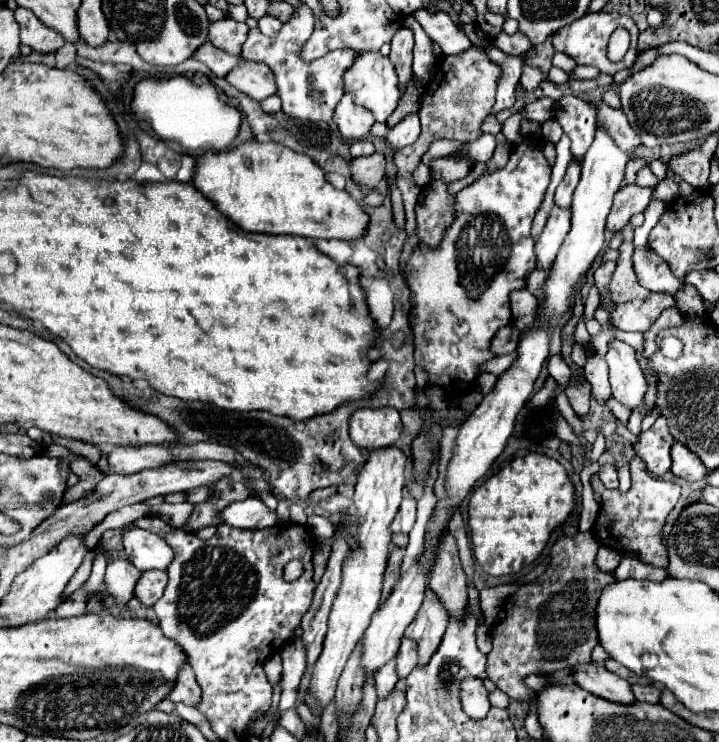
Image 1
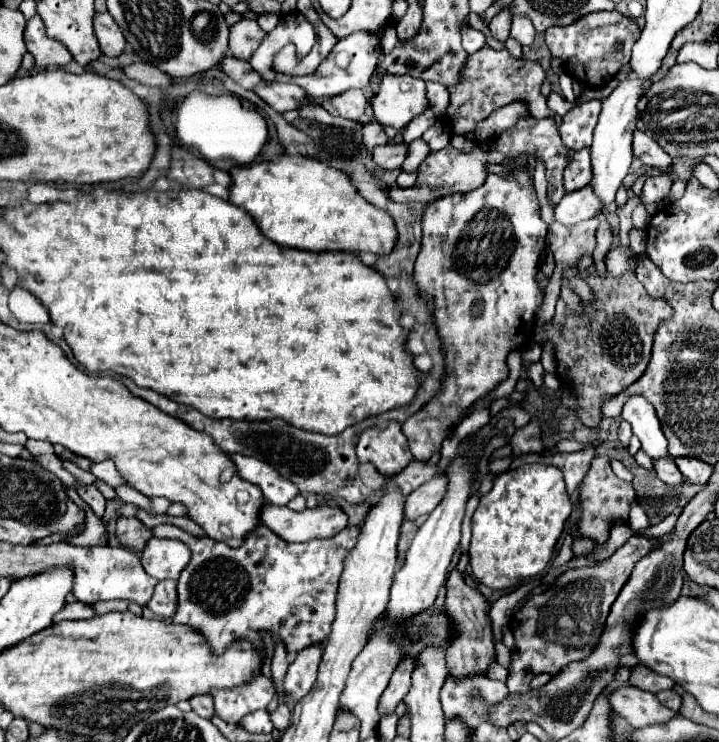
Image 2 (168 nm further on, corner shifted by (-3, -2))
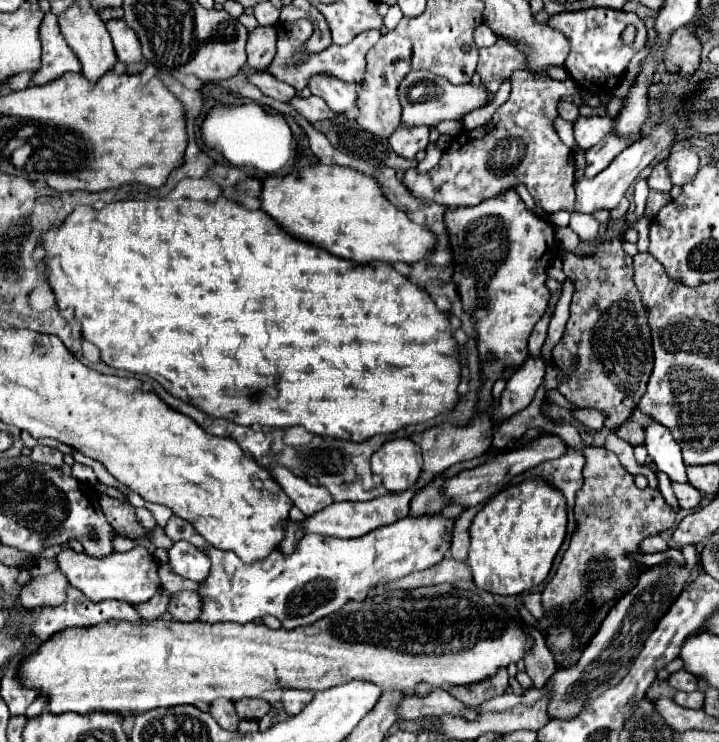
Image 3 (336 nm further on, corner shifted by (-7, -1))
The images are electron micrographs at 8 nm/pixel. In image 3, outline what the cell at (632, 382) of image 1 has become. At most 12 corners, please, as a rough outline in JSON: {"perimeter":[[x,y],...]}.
{"perimeter":[[659,422],[645,428],[645,446],[671,482],[687,482],[679,444]]}

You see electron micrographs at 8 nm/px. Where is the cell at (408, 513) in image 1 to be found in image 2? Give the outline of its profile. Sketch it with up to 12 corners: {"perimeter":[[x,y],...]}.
{"perimeter":[[445,475],[415,489],[405,501],[407,519],[431,513],[443,499]]}

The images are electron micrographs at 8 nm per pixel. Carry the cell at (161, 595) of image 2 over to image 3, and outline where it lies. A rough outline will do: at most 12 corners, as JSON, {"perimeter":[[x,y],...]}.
{"perimeter":[[177,592],[169,614],[179,622],[195,622],[203,612],[197,592]]}

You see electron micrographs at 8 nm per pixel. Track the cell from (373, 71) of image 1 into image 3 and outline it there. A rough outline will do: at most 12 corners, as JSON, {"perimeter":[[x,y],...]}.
{"perimeter":[[411,72],[403,122],[435,128],[489,104],[487,88]]}

